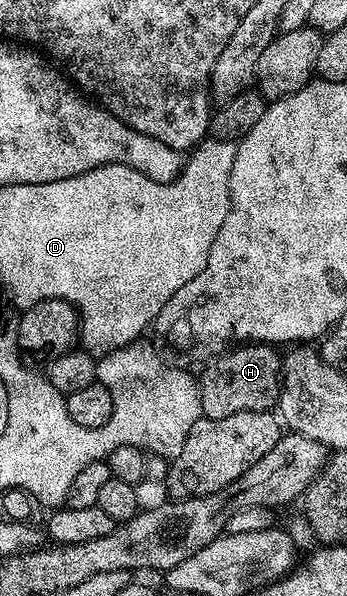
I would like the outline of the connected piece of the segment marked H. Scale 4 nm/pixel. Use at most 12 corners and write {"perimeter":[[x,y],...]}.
{"perimeter":[[251,342],[198,379],[207,419],[277,408],[283,356]]}

